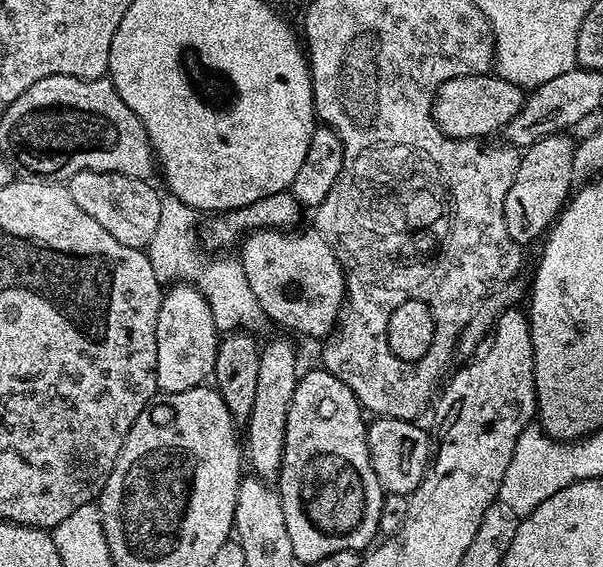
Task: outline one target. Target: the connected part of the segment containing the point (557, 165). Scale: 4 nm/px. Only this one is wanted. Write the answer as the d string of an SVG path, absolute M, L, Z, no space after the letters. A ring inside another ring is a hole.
M568 133L542 137L542 141L523 148L518 173L514 173L514 185L510 185L510 193L506 193L506 205L502 205L506 233L510 233L514 242L527 245L536 238L539 240L556 222L557 215L573 194L572 174L577 151L572 144L572 137Z

